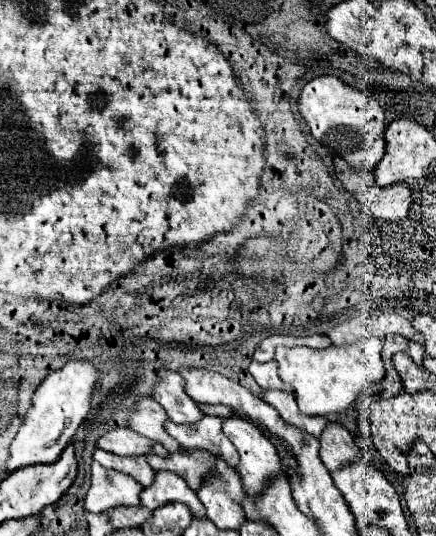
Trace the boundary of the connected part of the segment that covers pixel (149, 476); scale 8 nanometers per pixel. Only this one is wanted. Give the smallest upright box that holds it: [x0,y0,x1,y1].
[93,449,155,487]

